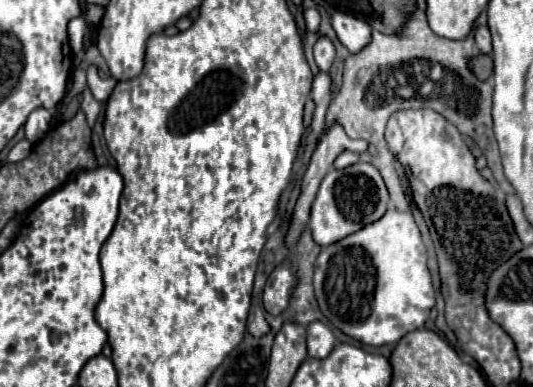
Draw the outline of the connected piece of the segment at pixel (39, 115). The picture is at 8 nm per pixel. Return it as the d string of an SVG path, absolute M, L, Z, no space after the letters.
M35 109L27 123L25 123L25 137L29 143L37 143L47 131L49 131L49 121L51 121L51 111L47 109Z

